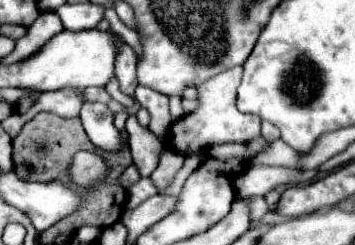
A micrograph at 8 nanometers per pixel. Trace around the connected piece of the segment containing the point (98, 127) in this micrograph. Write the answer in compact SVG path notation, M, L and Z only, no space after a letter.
M86 102L82 106L82 116L86 134L96 148L106 152L120 152L124 148L120 132L114 126L114 114L106 104Z

